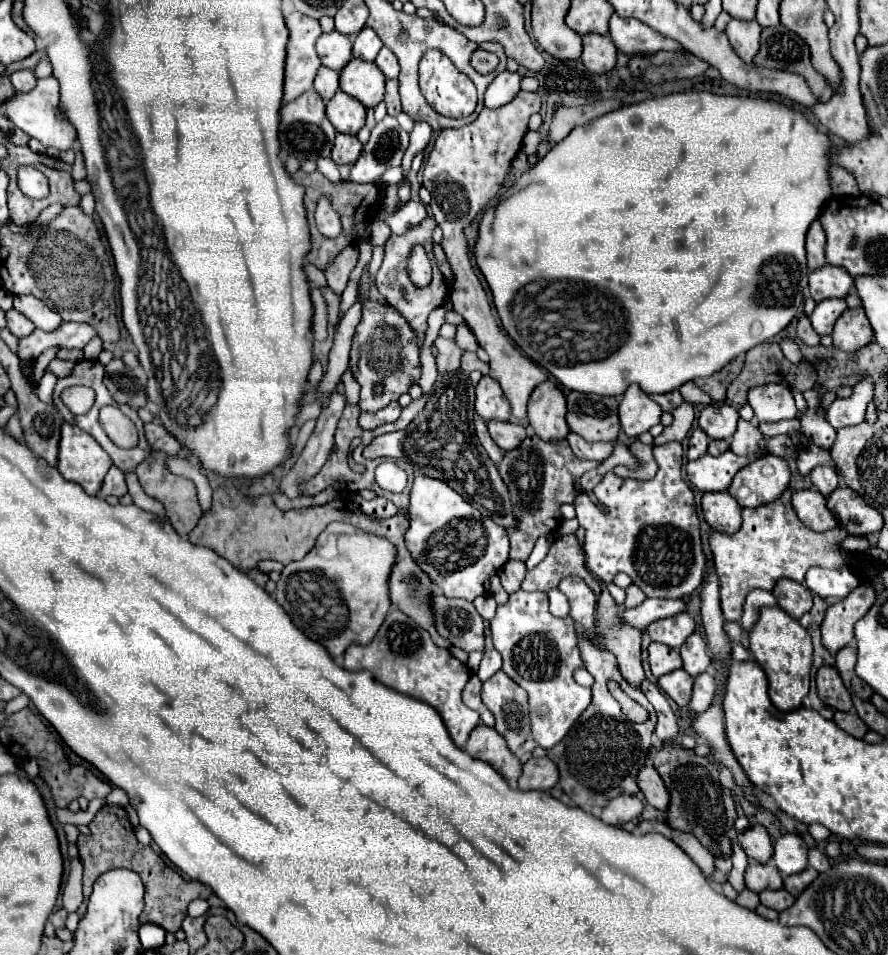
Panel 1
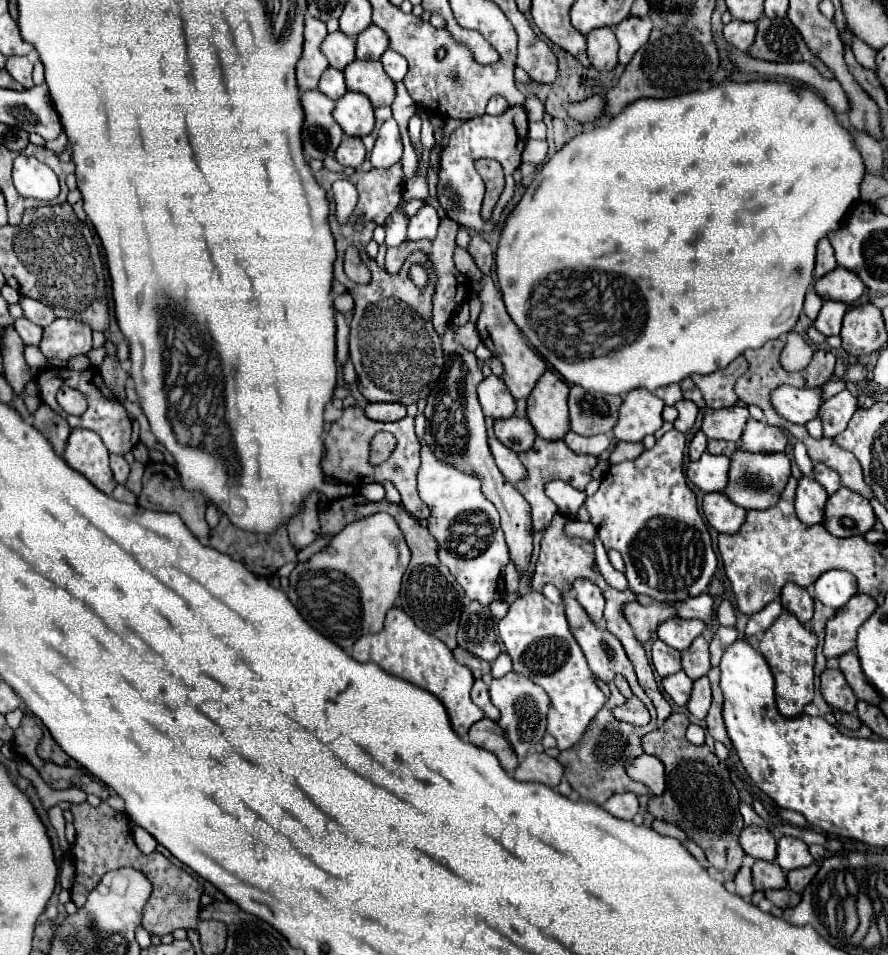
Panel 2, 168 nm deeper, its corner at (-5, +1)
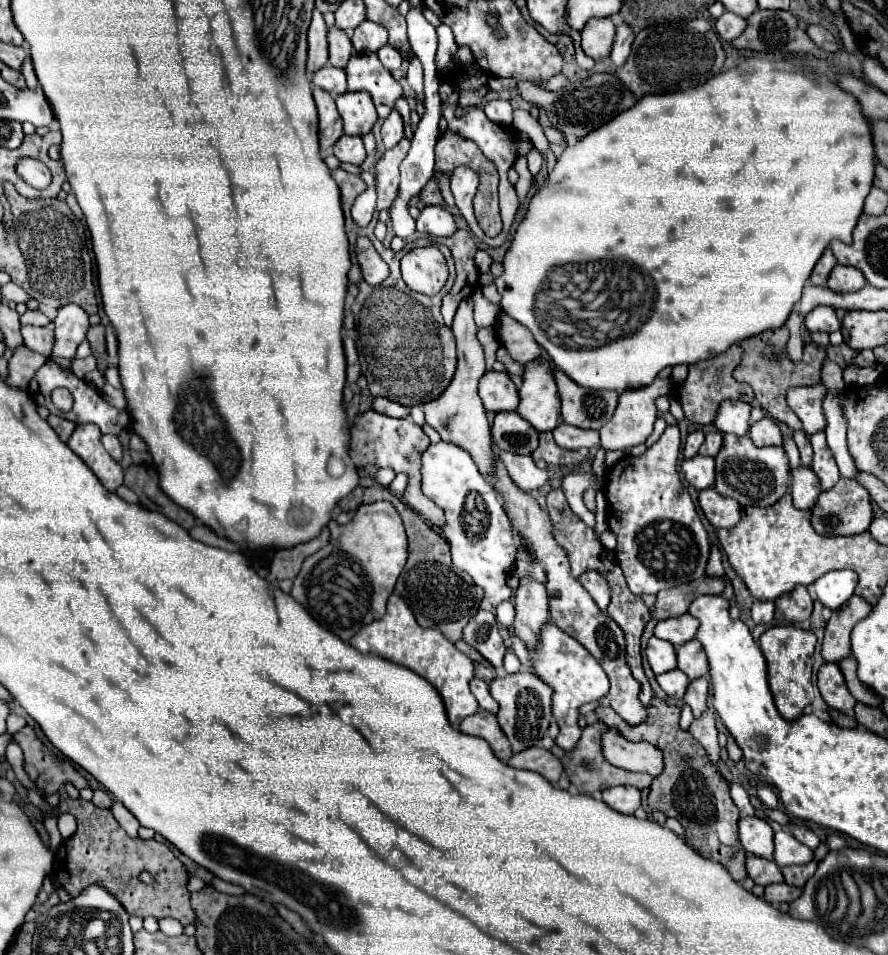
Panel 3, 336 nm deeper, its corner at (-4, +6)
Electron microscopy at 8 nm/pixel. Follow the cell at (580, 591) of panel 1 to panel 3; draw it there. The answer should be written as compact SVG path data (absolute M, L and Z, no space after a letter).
M588 570L586 574L582 574L580 578L580 584L590 592L592 600L598 604L598 608L602 612L606 612L606 606L610 602L610 590L606 586L606 580L596 572L596 570Z

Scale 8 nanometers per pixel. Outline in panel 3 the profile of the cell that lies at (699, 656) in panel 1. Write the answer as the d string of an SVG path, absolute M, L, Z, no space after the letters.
M696 638L678 646L676 654L678 654L678 668L690 680L696 680L696 678L708 674L708 658L706 658L702 644Z

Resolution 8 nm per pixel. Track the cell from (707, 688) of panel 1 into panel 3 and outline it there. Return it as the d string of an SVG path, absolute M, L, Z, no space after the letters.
M696 678L688 684L688 690L684 694L684 702L692 708L696 718L700 718L700 714L706 710L706 692L708 692L708 680Z

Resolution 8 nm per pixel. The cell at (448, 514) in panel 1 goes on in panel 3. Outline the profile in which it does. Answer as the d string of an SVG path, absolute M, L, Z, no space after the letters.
M450 442L430 444L422 454L422 492L434 504L438 504L446 514L446 524L440 530L442 530L442 536L450 544L452 562L460 570L466 570L466 574L474 580L474 584L484 590L484 600L490 606L496 606L502 600L508 600L512 592L510 592L510 588L506 584L506 578L512 572L512 566L514 566L514 560L516 560L512 526L510 526L508 516L504 514L502 504L496 500L496 492L494 492L492 484L478 472L478 468L476 468L474 460L470 458L470 454L466 450L450 444Z

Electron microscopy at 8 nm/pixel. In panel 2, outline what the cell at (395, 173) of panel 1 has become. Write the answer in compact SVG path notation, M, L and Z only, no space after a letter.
M415 113L408 123L408 133L414 146L420 141L421 127L422 121L418 113Z

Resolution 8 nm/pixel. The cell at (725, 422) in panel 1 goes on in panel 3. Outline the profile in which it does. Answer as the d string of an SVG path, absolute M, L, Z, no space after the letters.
M734 400L722 402L716 412L714 426L724 434L730 432L736 436L744 436L750 426L750 404L734 402Z

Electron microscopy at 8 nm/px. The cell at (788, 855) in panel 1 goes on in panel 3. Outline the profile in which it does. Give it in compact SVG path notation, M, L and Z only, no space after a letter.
M780 830L774 834L774 862L778 866L788 866L788 864L806 864L812 860L812 850L798 842L788 830Z

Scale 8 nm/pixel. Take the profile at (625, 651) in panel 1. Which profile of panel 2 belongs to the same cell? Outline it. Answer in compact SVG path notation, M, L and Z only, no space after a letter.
M629 603L623 609L627 621L631 623L635 637L645 643L651 639L651 635L657 631L661 621L667 621L675 617L675 603L651 603L647 607L639 603Z

